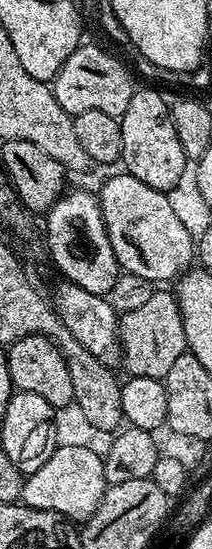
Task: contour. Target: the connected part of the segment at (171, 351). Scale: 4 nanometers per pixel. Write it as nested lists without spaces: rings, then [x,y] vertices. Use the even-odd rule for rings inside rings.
[[[158,288],[140,308],[135,311],[123,313],[118,319],[118,335],[122,341],[122,366],[125,373],[130,376],[152,376],[165,379],[168,368],[172,368],[173,362],[180,355],[187,353],[186,337],[184,336],[184,320],[180,316],[178,299],[166,288]]]

